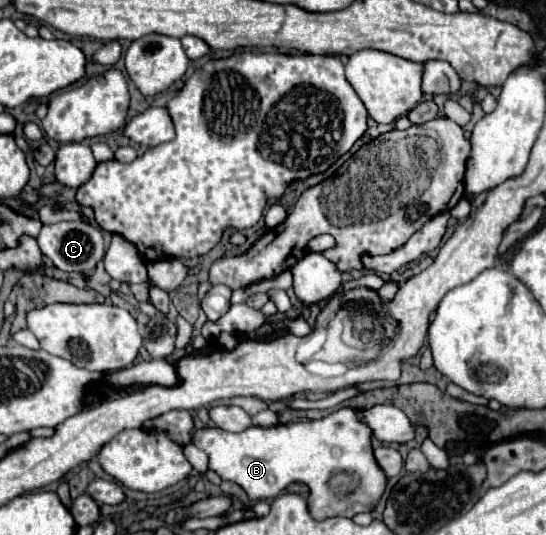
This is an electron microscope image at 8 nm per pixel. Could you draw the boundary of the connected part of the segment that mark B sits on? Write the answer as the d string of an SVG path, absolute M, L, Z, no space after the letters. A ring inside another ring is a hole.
M339 409L339 411L335 411L335 413L331 413L331 415L323 417L323 419L317 419L317 421L297 421L297 423L273 425L273 427L255 427L255 425L253 425L253 427L247 427L245 431L241 431L241 433L229 433L229 431L223 431L223 429L219 429L219 427L203 427L203 429L197 429L197 431L193 433L193 443L195 443L201 451L207 453L207 457L209 457L209 469L215 471L221 479L227 479L227 481L233 481L233 483L241 485L251 501L275 499L275 497L281 493L281 489L285 489L287 485L291 485L291 481L293 481L293 483L295 483L295 481L297 481L297 483L305 483L305 485L311 489L311 495L309 495L309 507L311 507L311 515L313 515L315 519L325 519L325 517L335 517L335 515L341 515L341 517L353 517L355 513L371 511L371 509L375 507L375 503L379 501L381 493L385 491L385 473L379 469L379 465L377 465L377 461L375 461L375 457L373 457L373 449L371 449L371 429L369 429L363 421L357 419L355 409ZM339 469L351 471L353 477L355 477L355 489L351 489L351 497L335 497L335 493L331 493L331 489L327 489L327 481L331 481L331 473L339 473Z

